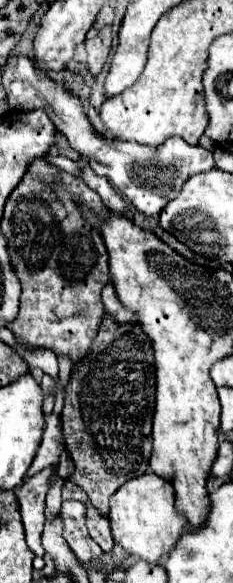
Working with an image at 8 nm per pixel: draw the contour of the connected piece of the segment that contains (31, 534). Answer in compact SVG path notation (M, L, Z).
M44 469L32 477L18 489L16 497L20 503L20 515L26 529L26 543L32 549L36 557L44 555L44 549L40 545L40 533L44 527L44 501L48 493L48 473L50 469Z

